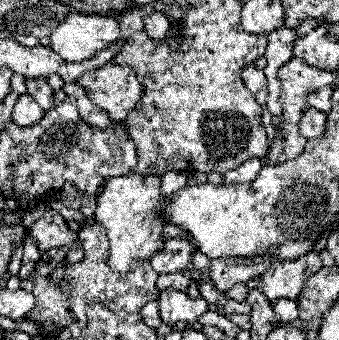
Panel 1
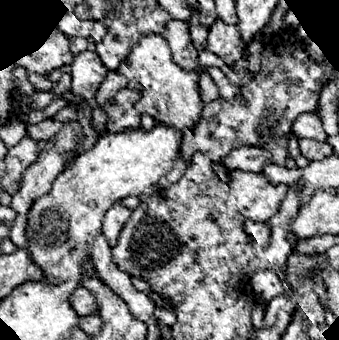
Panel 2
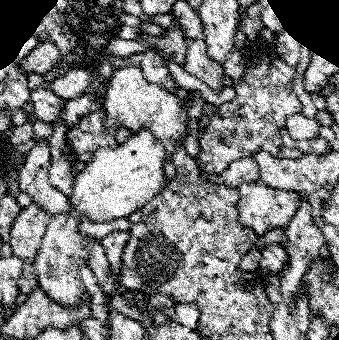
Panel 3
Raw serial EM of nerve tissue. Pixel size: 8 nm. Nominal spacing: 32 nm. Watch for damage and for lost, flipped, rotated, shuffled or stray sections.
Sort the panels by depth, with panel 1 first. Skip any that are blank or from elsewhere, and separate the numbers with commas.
1, 2, 3

